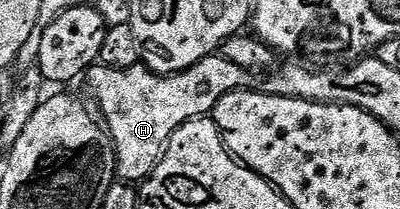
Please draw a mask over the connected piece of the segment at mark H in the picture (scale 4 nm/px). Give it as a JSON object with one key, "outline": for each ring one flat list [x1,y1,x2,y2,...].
{"outline":[[211,56,200,60,195,66,189,66,187,70,181,70,178,74,156,74,153,70,147,70,142,64,127,70,114,70,110,66,95,64,88,71,89,78,90,90,94,93,99,108,102,109,101,121,114,142,114,151,118,153,117,177,127,184,141,184,162,163,170,137,185,122,191,122,193,118,207,117,225,94,249,87,252,74,251,71,232,64,226,58]]}

